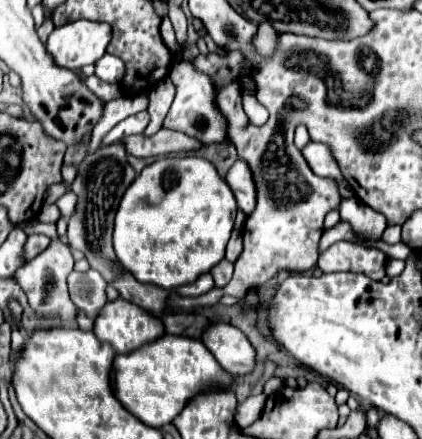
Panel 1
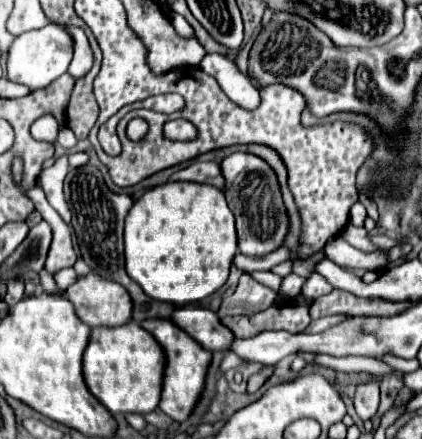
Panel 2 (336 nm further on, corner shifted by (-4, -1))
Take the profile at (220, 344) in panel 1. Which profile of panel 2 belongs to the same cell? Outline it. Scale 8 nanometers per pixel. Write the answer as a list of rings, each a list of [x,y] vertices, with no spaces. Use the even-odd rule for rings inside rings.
[[[183,306],[171,314],[171,320],[209,352],[229,350],[235,340],[233,332],[219,320],[219,316],[207,308]]]

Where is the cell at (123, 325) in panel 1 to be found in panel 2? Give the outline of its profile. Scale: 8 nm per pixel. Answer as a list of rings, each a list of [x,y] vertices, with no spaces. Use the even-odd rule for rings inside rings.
[[[87,274],[83,278],[79,276],[77,282],[73,286],[69,286],[69,290],[65,294],[73,302],[75,314],[79,316],[79,320],[91,328],[95,328],[95,326],[105,326],[105,328],[123,326],[133,316],[133,302],[131,302],[129,292],[121,284],[99,278],[97,274]]]

